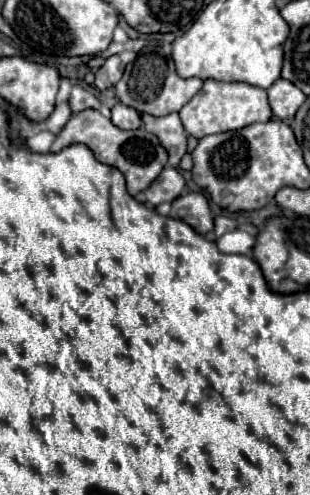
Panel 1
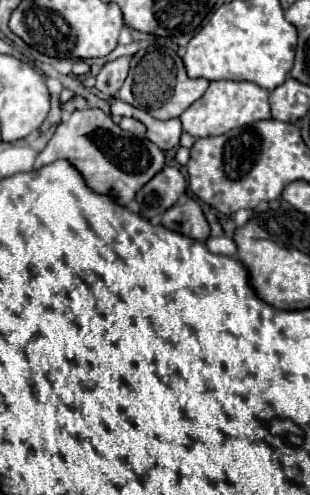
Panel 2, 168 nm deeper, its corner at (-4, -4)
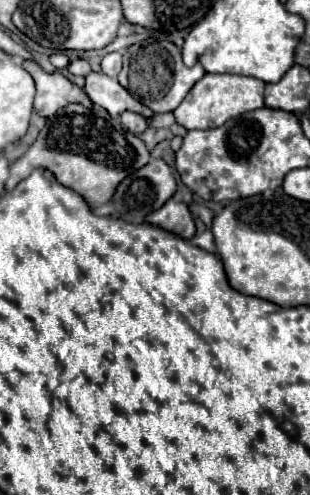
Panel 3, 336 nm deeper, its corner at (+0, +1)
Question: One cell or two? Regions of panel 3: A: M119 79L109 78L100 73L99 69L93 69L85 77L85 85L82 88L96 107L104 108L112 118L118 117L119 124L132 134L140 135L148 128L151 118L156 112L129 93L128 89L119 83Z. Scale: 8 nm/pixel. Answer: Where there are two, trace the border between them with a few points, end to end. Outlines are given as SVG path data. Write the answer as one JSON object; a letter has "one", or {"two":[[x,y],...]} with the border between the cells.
{"A":{"two":[[118,117],[123,111],[129,110],[140,113],[150,122]]}}

